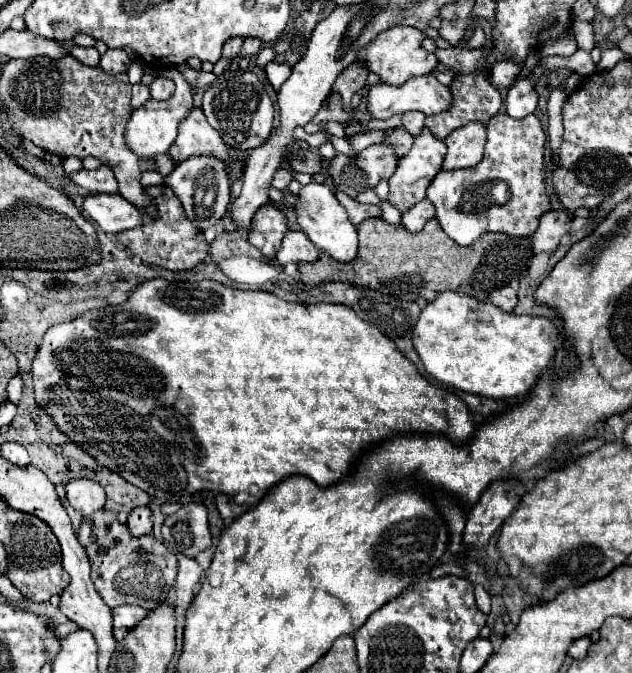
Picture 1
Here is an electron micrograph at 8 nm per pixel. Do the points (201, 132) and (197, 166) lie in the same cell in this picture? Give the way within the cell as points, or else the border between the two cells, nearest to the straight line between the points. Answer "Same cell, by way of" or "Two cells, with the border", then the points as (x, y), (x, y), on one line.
Two cells, with the border (175, 165), (179, 165), (181, 162), (195, 156), (207, 155), (216, 157), (216, 159), (224, 162), (229, 180), (232, 183)

